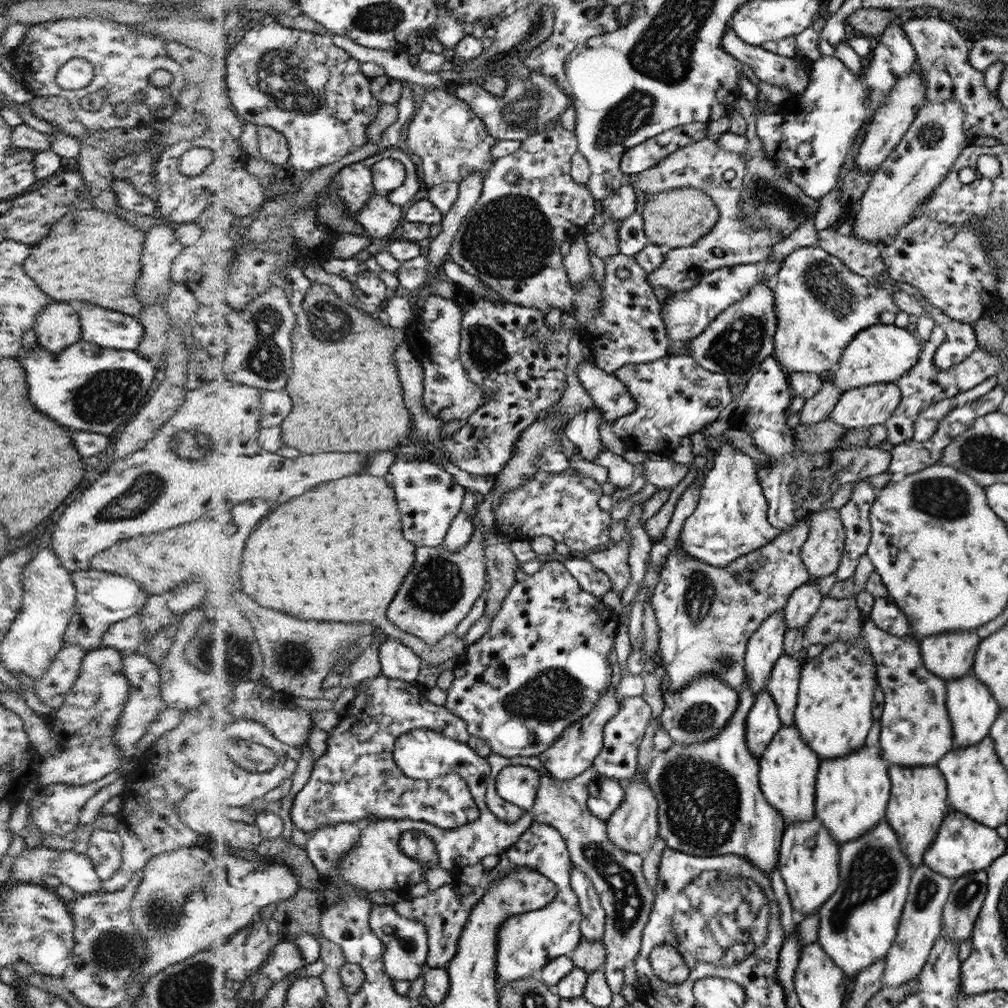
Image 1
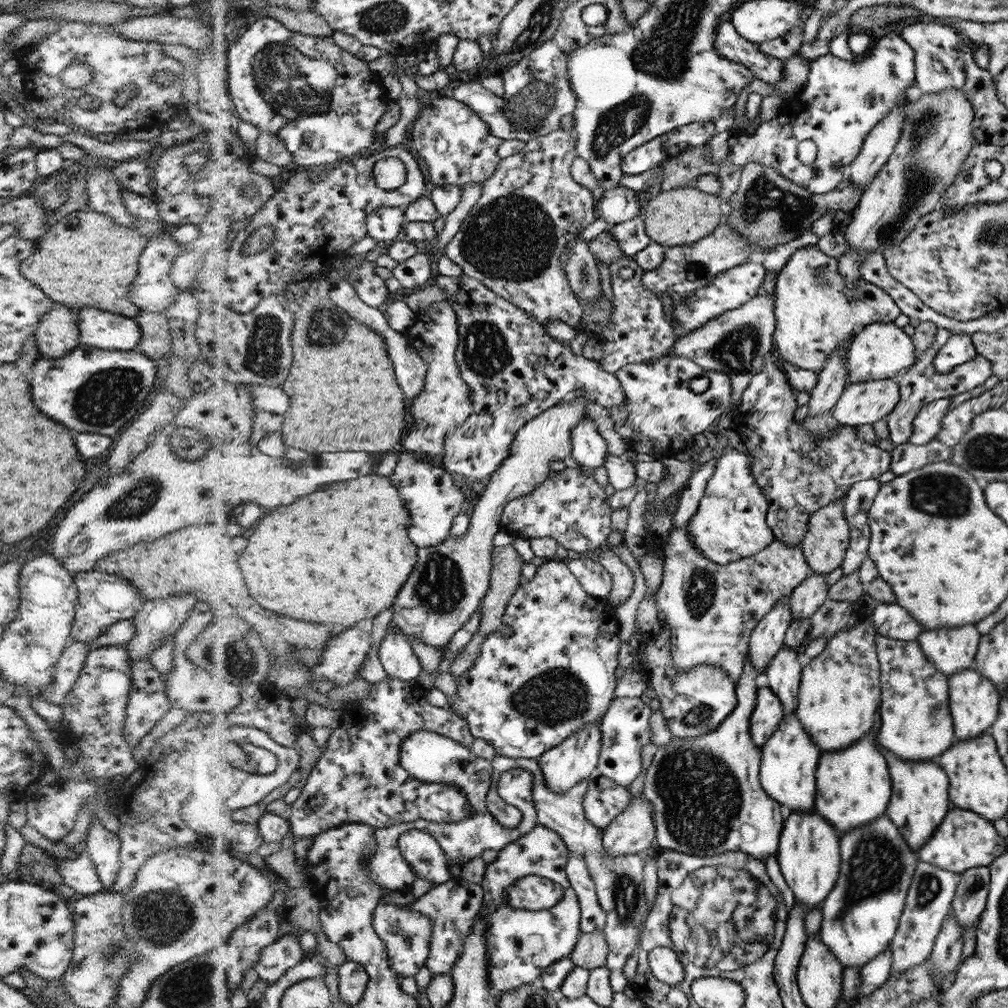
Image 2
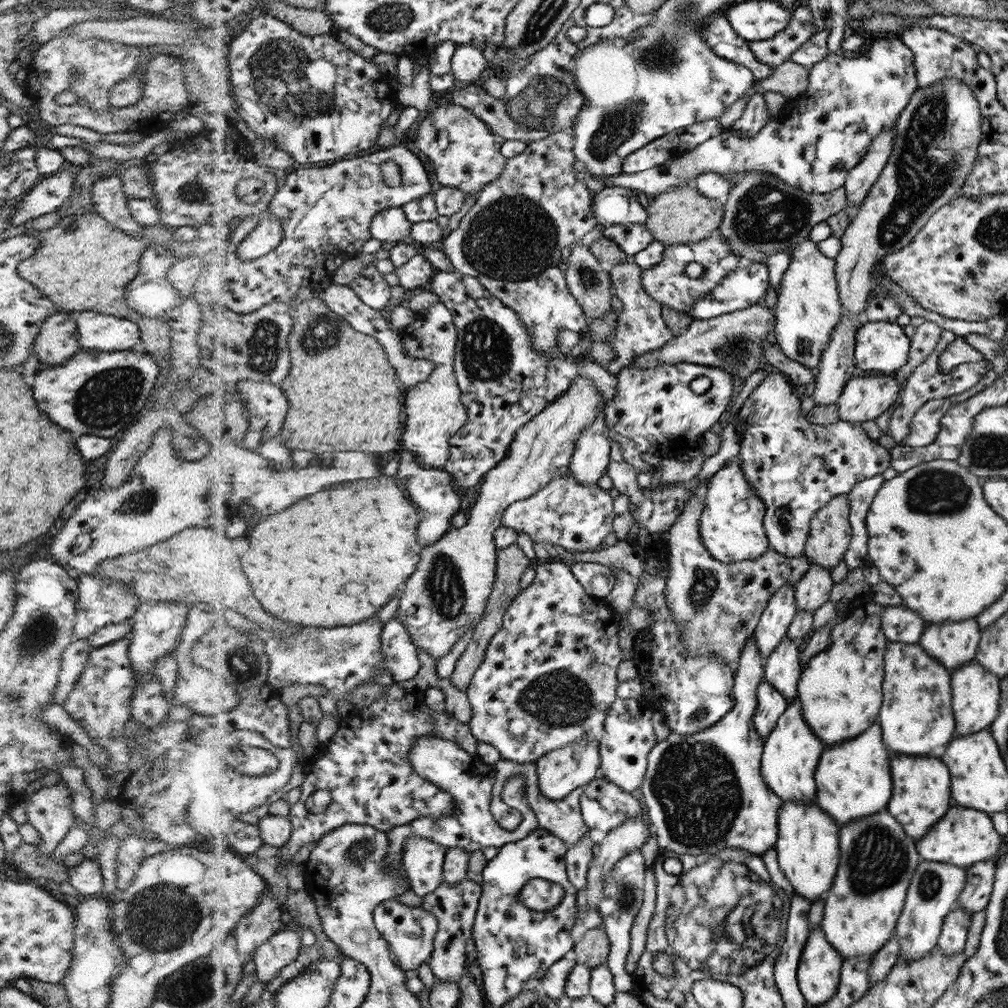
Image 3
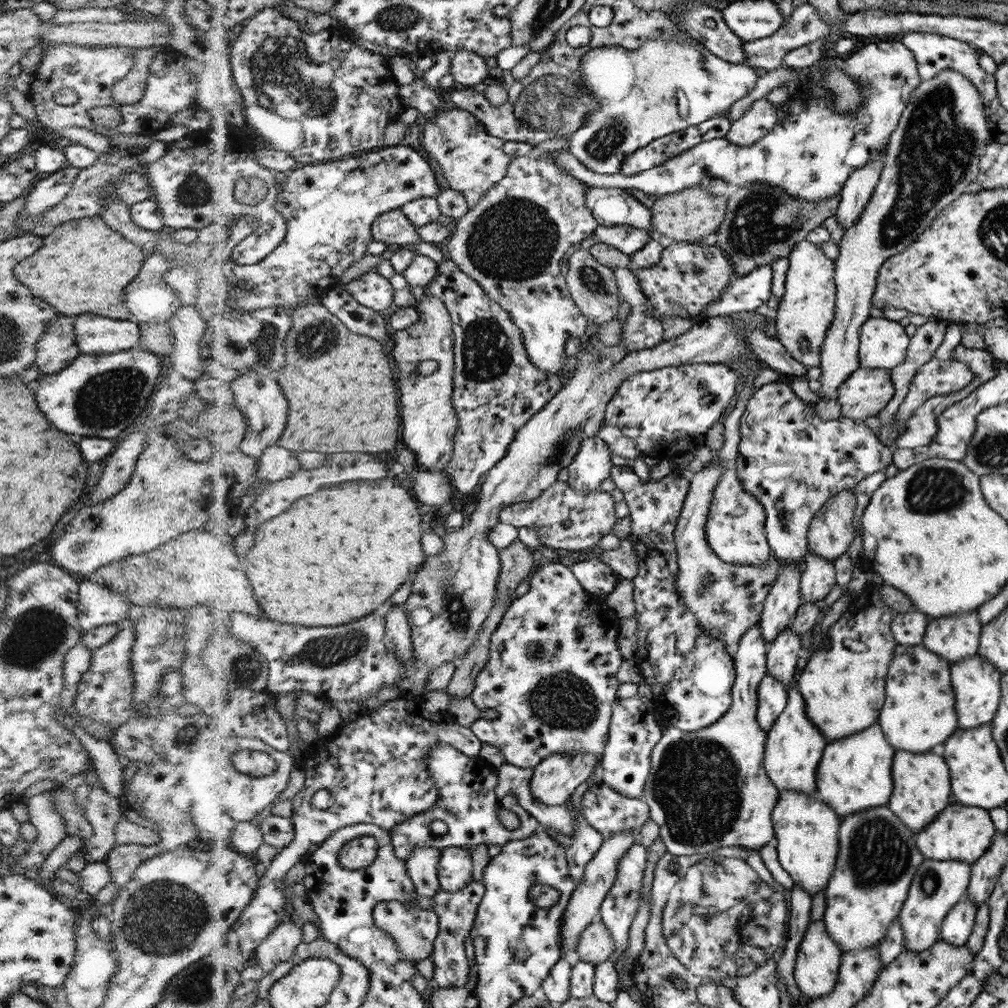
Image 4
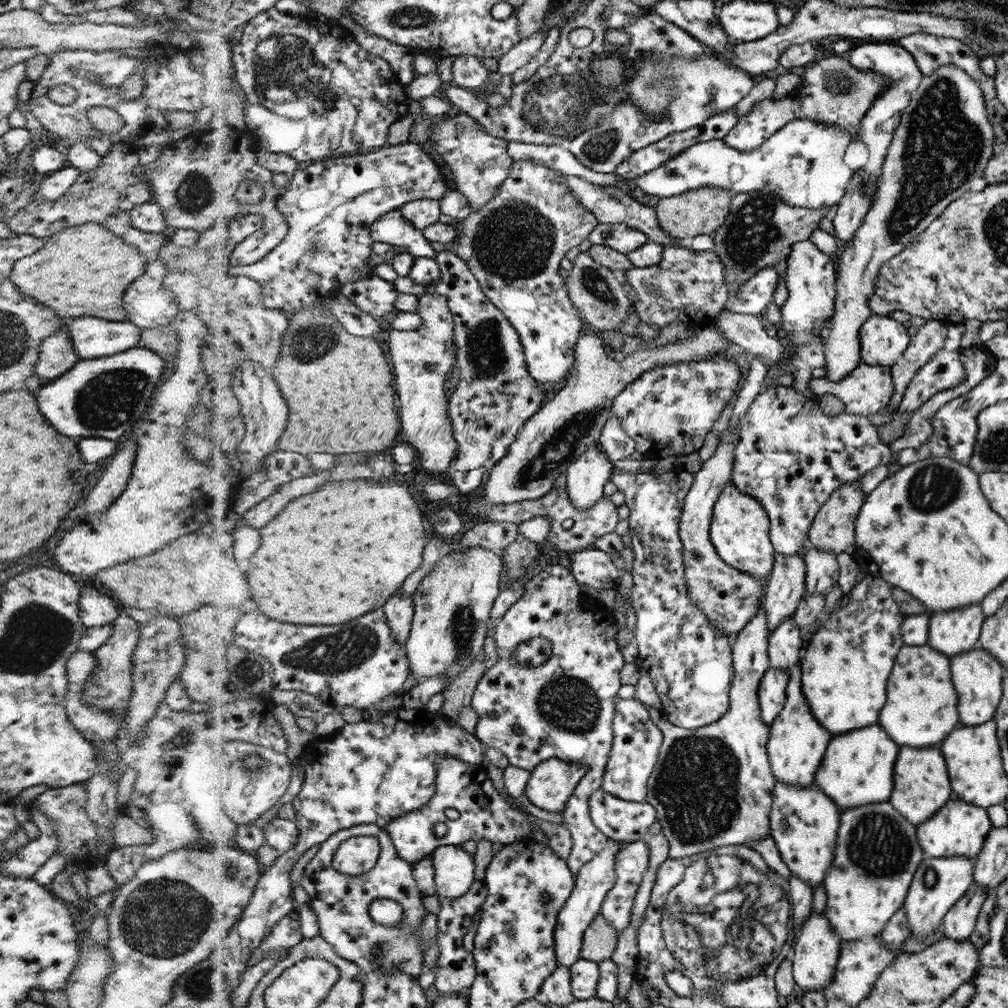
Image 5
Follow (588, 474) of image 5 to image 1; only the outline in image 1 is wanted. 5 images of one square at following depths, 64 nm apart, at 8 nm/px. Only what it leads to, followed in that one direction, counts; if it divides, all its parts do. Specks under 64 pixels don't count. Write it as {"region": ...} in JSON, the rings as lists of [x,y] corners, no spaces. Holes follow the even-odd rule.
{"region":[[[596,406],[573,412],[571,422],[565,428],[565,434],[568,441],[578,446],[580,459],[594,463],[604,451],[599,434],[601,422],[602,412]]]}

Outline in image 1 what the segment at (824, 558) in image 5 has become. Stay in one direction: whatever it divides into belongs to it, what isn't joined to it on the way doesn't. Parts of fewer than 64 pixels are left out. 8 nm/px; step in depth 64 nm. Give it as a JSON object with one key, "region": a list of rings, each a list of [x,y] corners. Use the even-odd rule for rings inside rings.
{"region":[[[813,582],[797,588],[785,604],[785,621],[787,628],[793,629],[808,624],[817,614],[823,596],[820,587]]]}

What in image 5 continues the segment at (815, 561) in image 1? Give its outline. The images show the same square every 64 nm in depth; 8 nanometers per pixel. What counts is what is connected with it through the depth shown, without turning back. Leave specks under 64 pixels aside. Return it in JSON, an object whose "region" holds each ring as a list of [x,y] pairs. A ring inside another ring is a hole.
{"region":[[[860,481],[846,483],[837,489],[813,520],[813,524],[809,528],[808,540],[810,546],[839,555],[843,552],[853,551],[856,543],[856,522],[865,503],[865,494],[862,492]]]}

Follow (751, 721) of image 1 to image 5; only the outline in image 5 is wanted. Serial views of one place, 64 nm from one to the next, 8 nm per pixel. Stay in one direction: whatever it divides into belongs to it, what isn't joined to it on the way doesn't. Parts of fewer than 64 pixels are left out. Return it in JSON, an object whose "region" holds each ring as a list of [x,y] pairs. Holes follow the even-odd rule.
{"region":[[[769,667],[761,680],[759,690],[761,717],[767,725],[771,725],[785,709],[786,700],[788,700],[786,686],[788,686],[790,673],[791,670],[783,671]]]}

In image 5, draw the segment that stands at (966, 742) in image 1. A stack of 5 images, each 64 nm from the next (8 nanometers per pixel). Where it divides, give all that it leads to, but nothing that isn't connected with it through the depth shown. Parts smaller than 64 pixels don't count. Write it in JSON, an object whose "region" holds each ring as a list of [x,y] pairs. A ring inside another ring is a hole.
{"region":[[[976,646],[972,651],[952,658],[953,681],[959,696],[957,706],[963,726],[976,726],[996,716],[1004,694],[1004,670],[1001,661],[985,649]]]}

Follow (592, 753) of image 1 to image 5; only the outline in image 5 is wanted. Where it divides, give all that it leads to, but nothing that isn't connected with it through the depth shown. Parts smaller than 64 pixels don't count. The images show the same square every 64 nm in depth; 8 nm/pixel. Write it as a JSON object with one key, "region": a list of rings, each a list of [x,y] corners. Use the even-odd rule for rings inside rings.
{"region":[[[558,758],[547,760],[531,771],[525,788],[526,798],[542,810],[564,811],[585,772],[584,764]]]}

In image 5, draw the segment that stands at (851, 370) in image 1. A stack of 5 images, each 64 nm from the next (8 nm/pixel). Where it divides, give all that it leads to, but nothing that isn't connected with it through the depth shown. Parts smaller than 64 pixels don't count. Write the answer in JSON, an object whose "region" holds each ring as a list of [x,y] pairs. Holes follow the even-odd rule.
{"region":[[[872,313],[861,327],[861,360],[872,366],[891,367],[903,355],[910,341],[911,338],[902,323],[894,320],[892,316]]]}

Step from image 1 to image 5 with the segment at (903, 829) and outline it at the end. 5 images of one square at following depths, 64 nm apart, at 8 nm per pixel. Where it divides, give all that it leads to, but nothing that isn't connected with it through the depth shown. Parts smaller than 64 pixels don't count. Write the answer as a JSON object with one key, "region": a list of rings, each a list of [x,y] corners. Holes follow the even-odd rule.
{"region":[[[901,745],[895,764],[896,783],[889,801],[912,824],[917,826],[925,823],[944,807],[944,802],[948,802],[952,794],[953,788],[950,788],[951,780],[948,778],[949,769],[945,755],[932,747],[908,748],[906,745]]]}

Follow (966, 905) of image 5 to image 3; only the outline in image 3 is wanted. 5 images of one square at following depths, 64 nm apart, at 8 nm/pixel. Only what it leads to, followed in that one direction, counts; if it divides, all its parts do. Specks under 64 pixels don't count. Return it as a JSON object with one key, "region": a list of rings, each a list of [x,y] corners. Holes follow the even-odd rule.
{"region":[[[956,908],[948,914],[941,936],[938,938],[937,947],[946,956],[958,956],[965,951],[965,943],[969,937],[972,927],[970,913],[964,912],[962,908]]]}

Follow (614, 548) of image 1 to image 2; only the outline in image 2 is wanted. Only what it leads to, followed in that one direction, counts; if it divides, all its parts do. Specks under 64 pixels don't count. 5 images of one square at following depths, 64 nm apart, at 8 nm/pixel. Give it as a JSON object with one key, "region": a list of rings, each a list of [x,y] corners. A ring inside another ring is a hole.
{"region":[[[602,549],[599,553],[599,560],[596,560],[596,562],[602,564],[604,570],[612,578],[612,588],[607,599],[612,606],[618,608],[633,593],[635,587],[634,575],[632,575],[632,571],[628,569],[628,566],[620,560],[620,557],[609,549]]]}

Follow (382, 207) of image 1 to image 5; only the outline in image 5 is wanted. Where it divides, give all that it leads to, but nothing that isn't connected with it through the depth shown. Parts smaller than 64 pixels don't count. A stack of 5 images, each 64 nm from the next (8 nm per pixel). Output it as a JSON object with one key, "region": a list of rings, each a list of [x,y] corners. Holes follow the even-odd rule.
{"region":[[[402,209],[381,216],[373,226],[373,238],[392,246],[406,246],[417,257],[436,259],[439,253],[426,239],[425,232],[406,217]]]}

